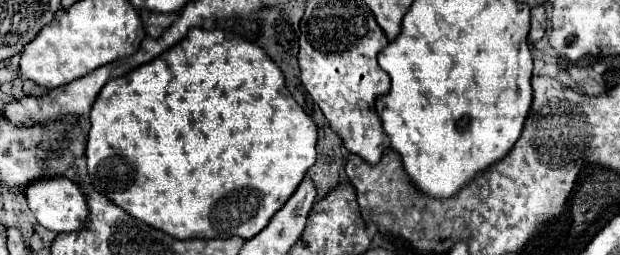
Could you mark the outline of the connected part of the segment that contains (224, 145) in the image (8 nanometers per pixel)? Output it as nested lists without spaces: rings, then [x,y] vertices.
[[[190,29],[188,35],[164,51],[154,61],[130,71],[124,77],[110,79],[102,91],[98,93],[92,111],[90,111],[90,131],[88,131],[88,143],[86,143],[86,161],[88,161],[88,177],[94,189],[108,197],[114,205],[130,213],[132,217],[152,225],[154,229],[160,229],[176,239],[190,239],[190,237],[244,237],[250,239],[256,233],[260,233],[270,217],[288,201],[288,197],[296,191],[300,181],[304,179],[306,171],[316,161],[316,125],[314,121],[304,113],[304,109],[292,99],[290,91],[284,85],[282,71],[278,65],[270,61],[270,57],[254,43],[232,37],[228,39],[224,31],[204,31],[204,29]]]

